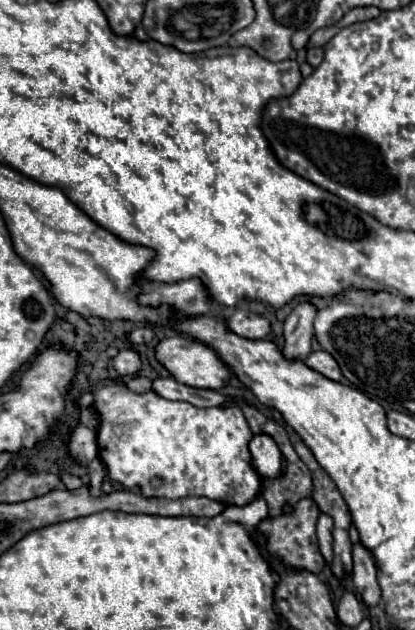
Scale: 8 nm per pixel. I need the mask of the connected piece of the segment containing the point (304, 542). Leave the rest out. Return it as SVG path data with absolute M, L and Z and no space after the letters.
M301 499L299 503L295 503L291 513L263 519L259 525L259 533L265 537L265 549L269 551L269 555L279 563L283 561L283 565L287 565L289 569L297 569L297 571L305 569L305 571L319 575L326 565L323 555L319 553L319 543L317 543L317 535L315 535L315 525L317 525L319 513L321 511L313 499Z

